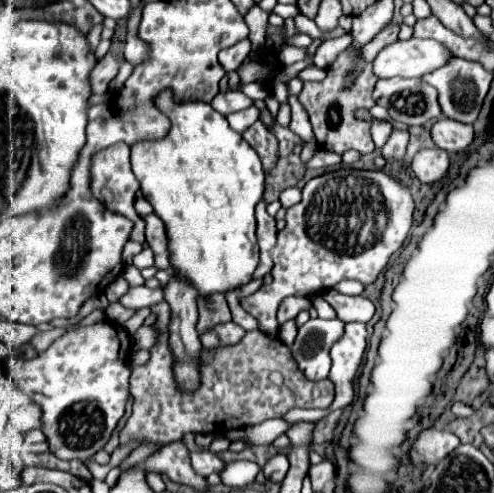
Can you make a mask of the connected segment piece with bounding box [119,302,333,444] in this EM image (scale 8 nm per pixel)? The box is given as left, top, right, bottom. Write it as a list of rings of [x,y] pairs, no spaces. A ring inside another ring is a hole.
[[[159,302],[159,304],[151,306],[151,312],[157,316],[157,328],[161,330],[161,338],[151,348],[149,362],[131,370],[129,392],[133,396],[133,414],[131,414],[131,418],[127,420],[125,428],[119,434],[121,444],[125,444],[129,440],[135,440],[135,438],[139,438],[143,444],[145,442],[169,444],[169,442],[179,440],[187,432],[193,432],[193,434],[209,434],[209,432],[225,434],[229,430],[261,424],[269,418],[281,418],[291,408],[327,408],[333,402],[333,382],[329,378],[319,380],[319,382],[307,380],[303,376],[303,372],[297,368],[295,360],[293,360],[291,348],[285,346],[279,338],[267,336],[259,330],[247,332],[239,344],[235,344],[231,348],[223,348],[223,352],[219,352],[219,356],[207,356],[207,352],[203,352],[203,358],[201,358],[201,388],[195,394],[193,392],[181,392],[177,388],[175,378],[173,378],[175,360],[169,352],[169,342],[167,342],[169,304]]]

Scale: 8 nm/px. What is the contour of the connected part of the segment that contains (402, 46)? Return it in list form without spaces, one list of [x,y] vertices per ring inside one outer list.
[[[397,40],[391,46],[385,46],[375,58],[375,74],[379,78],[423,78],[425,74],[445,66],[453,54],[447,46],[439,44],[437,40]]]

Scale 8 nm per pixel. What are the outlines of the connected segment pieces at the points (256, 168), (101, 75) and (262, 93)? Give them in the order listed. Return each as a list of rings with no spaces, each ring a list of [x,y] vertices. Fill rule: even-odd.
[[[161,92],[155,104],[171,120],[171,130],[163,140],[139,142],[131,148],[133,174],[141,182],[143,196],[155,208],[155,214],[163,220],[167,230],[167,248],[173,272],[187,280],[199,298],[211,294],[227,294],[229,290],[241,290],[253,280],[255,268],[259,266],[259,244],[255,236],[255,206],[261,202],[265,192],[265,174],[257,152],[243,140],[241,134],[233,132],[227,118],[221,116],[211,104],[203,102],[171,102],[171,92]]]
[[[105,56],[89,74],[89,84],[93,94],[105,94],[109,90],[109,82],[117,76],[119,60],[115,56]]]
[[[258,83],[243,84],[241,85],[241,88],[239,88],[239,91],[253,100],[264,100],[268,95],[268,91],[264,86],[261,86]]]

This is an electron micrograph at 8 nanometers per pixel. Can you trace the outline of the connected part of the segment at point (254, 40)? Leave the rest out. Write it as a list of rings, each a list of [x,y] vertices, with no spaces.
[[[259,6],[251,8],[245,16],[245,22],[249,26],[249,40],[253,48],[261,48],[265,44],[265,32],[267,32],[267,12],[263,12]]]

